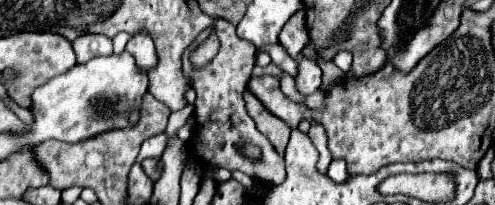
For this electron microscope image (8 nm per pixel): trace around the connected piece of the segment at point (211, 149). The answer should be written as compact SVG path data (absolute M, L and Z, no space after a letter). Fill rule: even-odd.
M216 18L212 28L206 28L204 32L200 32L198 38L194 40L196 46L200 42L204 42L210 32L218 34L220 50L208 66L196 70L190 64L190 50L186 50L182 54L182 72L184 72L184 76L188 76L190 86L196 90L196 104L194 104L196 106L196 122L198 122L196 134L200 136L200 142L196 144L196 156L198 156L198 160L206 160L210 164L218 164L218 166L224 166L230 170L234 170L234 168L242 170L248 176L260 178L260 182L280 184L286 178L284 158L276 154L276 150L272 148L268 138L256 128L254 120L246 114L246 108L244 108L244 90L252 76L254 48L246 40L240 40L236 36L236 28L232 26L232 22L228 24L228 20L224 20L224 18ZM250 140L252 140L252 146L260 148L262 158L258 158L258 160L246 158L238 150L238 144L250 142Z

